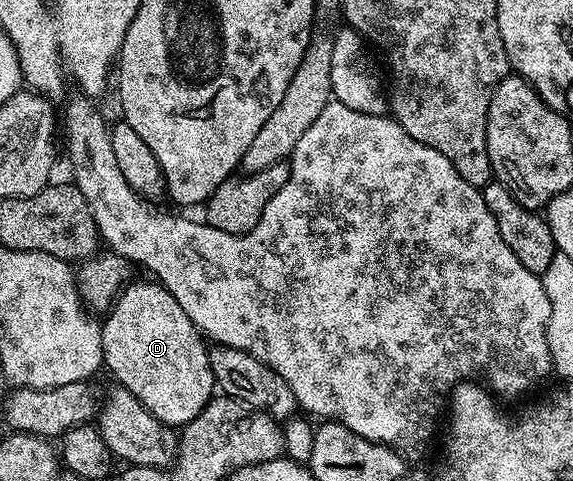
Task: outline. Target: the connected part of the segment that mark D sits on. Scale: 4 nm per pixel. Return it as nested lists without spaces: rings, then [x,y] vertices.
[[[159,282],[151,283],[129,283],[103,317],[100,337],[104,368],[112,371],[116,379],[113,381],[119,387],[130,390],[130,394],[134,394],[134,398],[138,398],[138,402],[142,402],[142,406],[154,414],[154,418],[173,430],[179,430],[198,418],[200,411],[208,405],[214,395],[216,379],[210,370],[205,337],[192,325],[190,318],[186,318],[186,310],[174,302],[174,294],[167,292]]]

